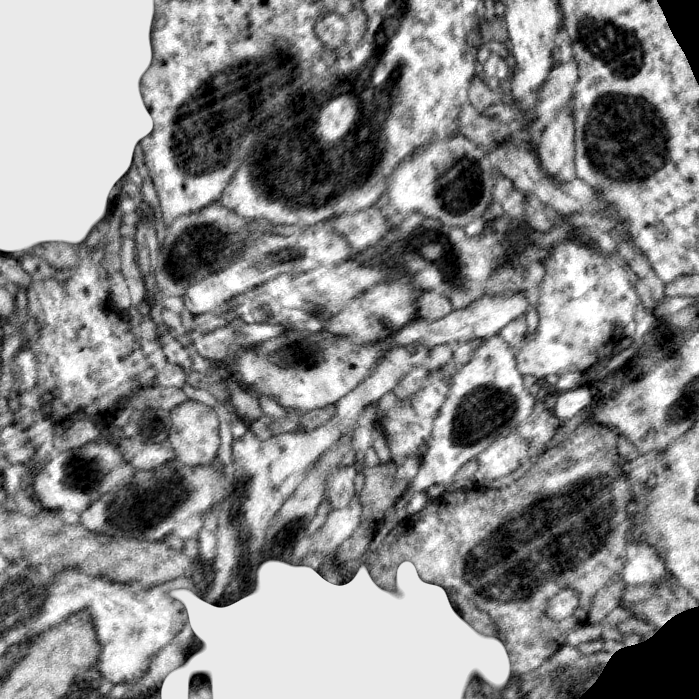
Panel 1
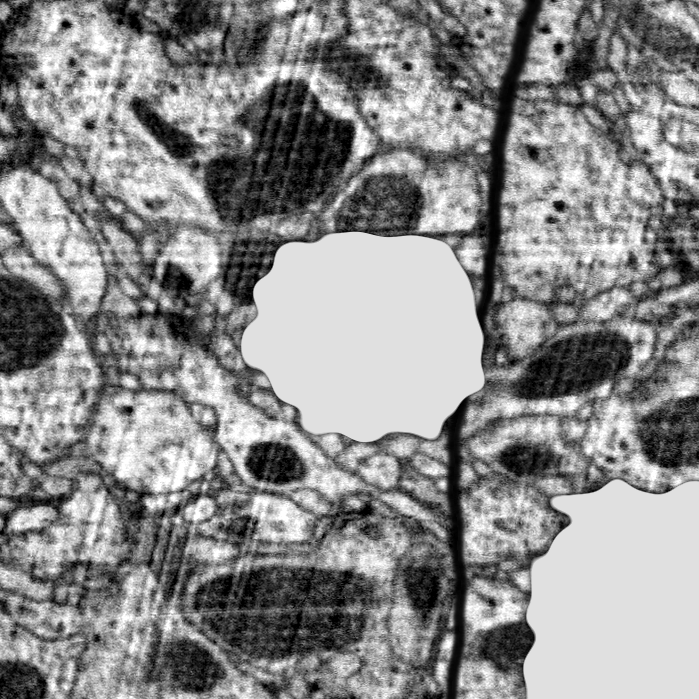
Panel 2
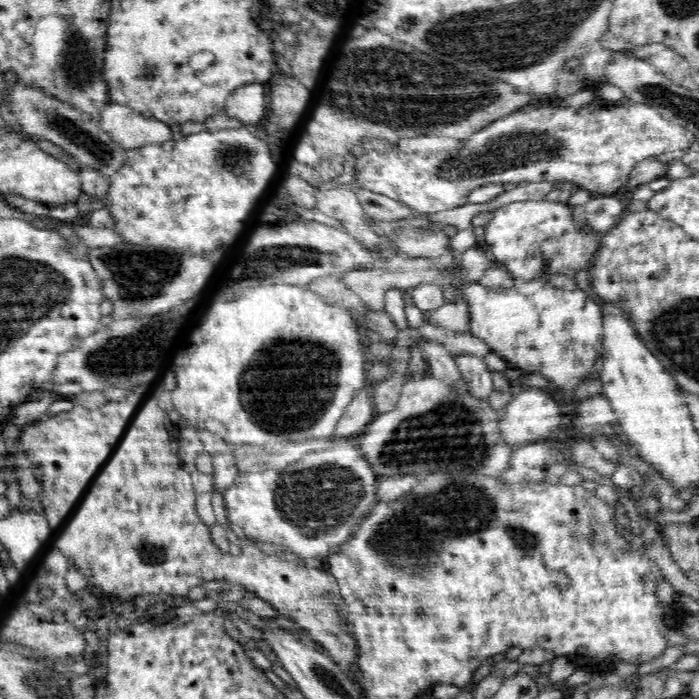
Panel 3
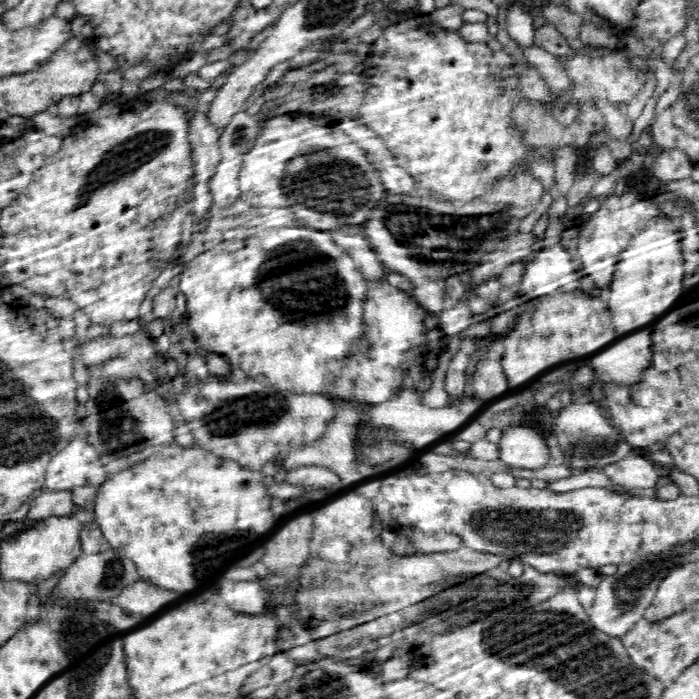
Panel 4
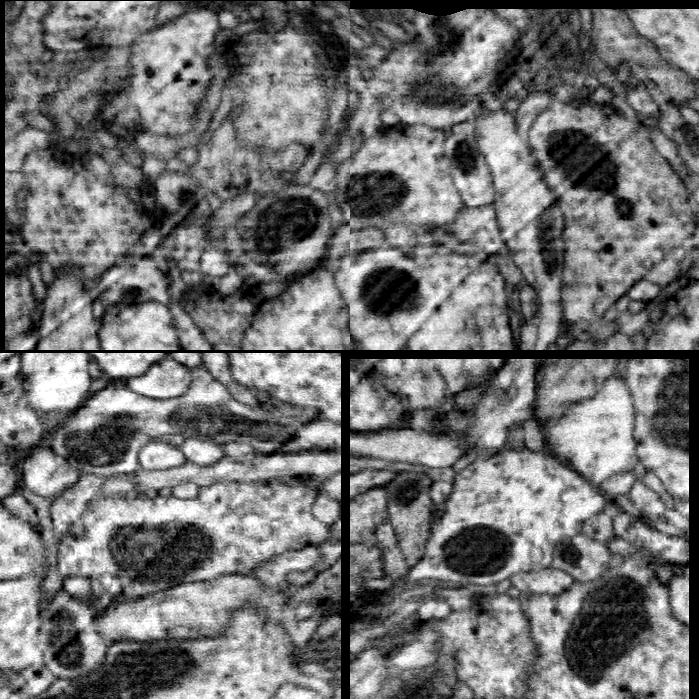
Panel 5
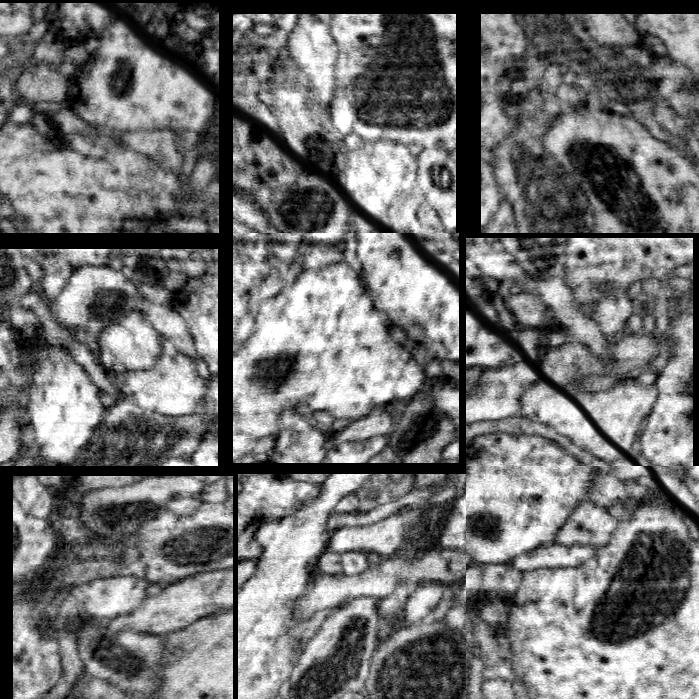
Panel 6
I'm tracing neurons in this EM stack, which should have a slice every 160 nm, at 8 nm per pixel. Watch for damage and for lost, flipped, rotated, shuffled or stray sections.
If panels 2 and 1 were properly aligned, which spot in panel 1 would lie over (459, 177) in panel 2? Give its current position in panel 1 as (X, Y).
(173, 262)

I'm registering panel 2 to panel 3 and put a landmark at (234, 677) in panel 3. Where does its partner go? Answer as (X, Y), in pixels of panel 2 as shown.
(494, 5)

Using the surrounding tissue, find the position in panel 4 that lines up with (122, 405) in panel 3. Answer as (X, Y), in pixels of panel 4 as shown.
(105, 307)

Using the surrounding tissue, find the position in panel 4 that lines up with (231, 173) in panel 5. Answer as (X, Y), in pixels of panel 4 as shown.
(473, 177)

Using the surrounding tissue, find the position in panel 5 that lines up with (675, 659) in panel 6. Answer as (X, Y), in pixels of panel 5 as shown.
(642, 678)

